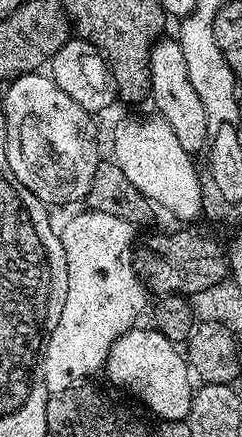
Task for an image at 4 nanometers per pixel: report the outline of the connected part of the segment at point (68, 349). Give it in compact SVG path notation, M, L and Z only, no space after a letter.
M88 210L83 213L74 215L65 224L64 230L62 226L59 231L60 243L66 252L68 287L66 304L62 304L62 316L58 316L58 324L54 324L54 332L44 345L44 383L49 395L61 394L91 379L88 377L99 366L101 369L105 365L112 345L139 323L136 321L139 320L140 314L136 310L147 311L150 306L150 291L134 265L134 254L131 254L137 227L106 212Z

